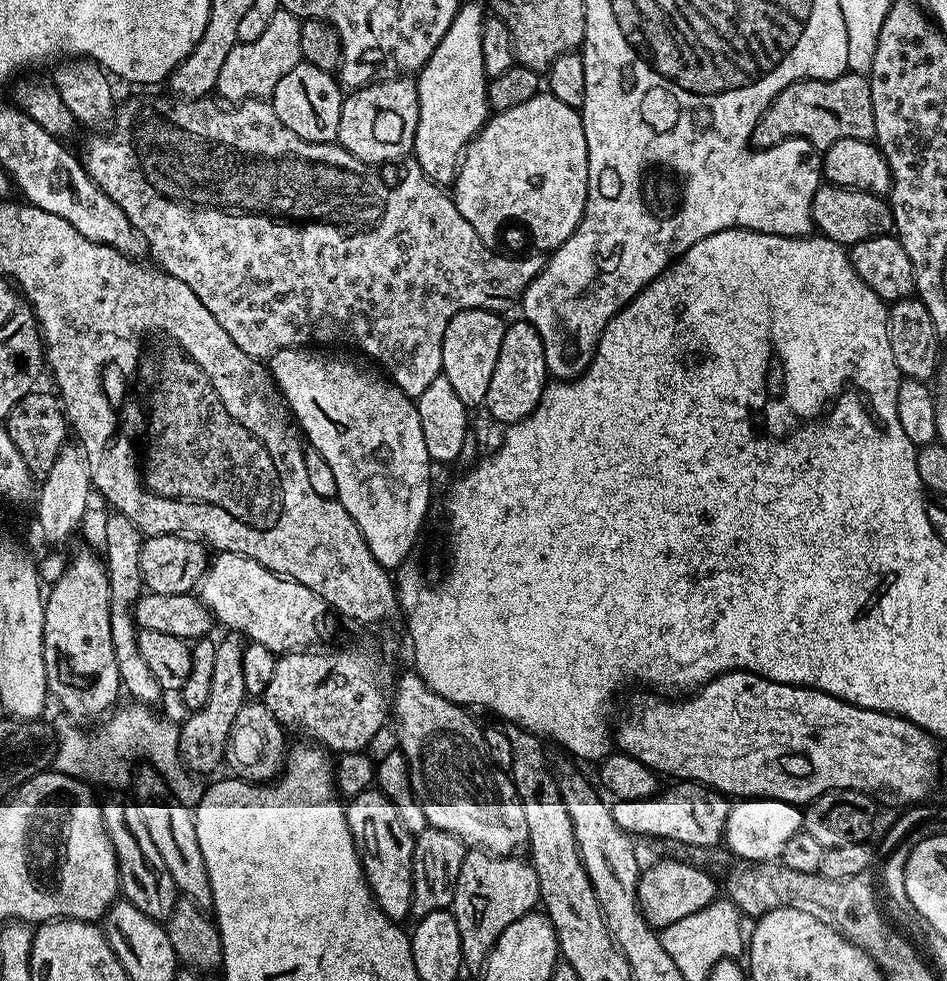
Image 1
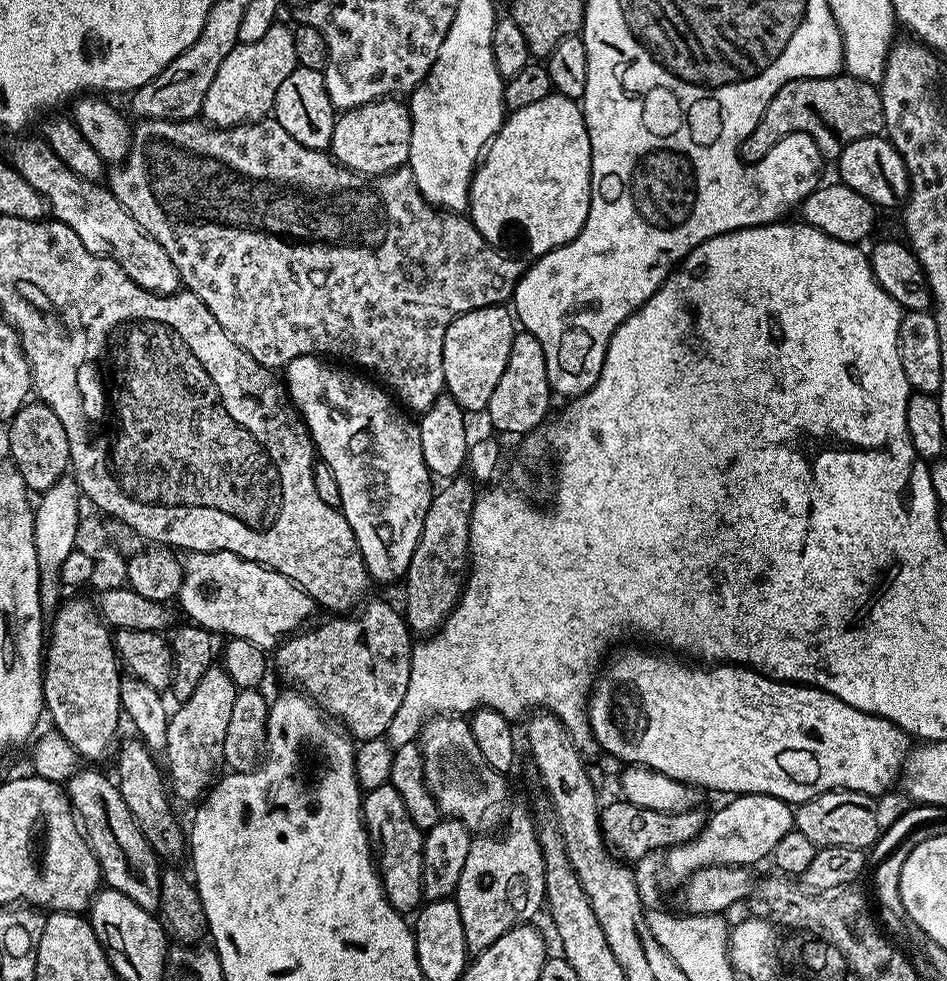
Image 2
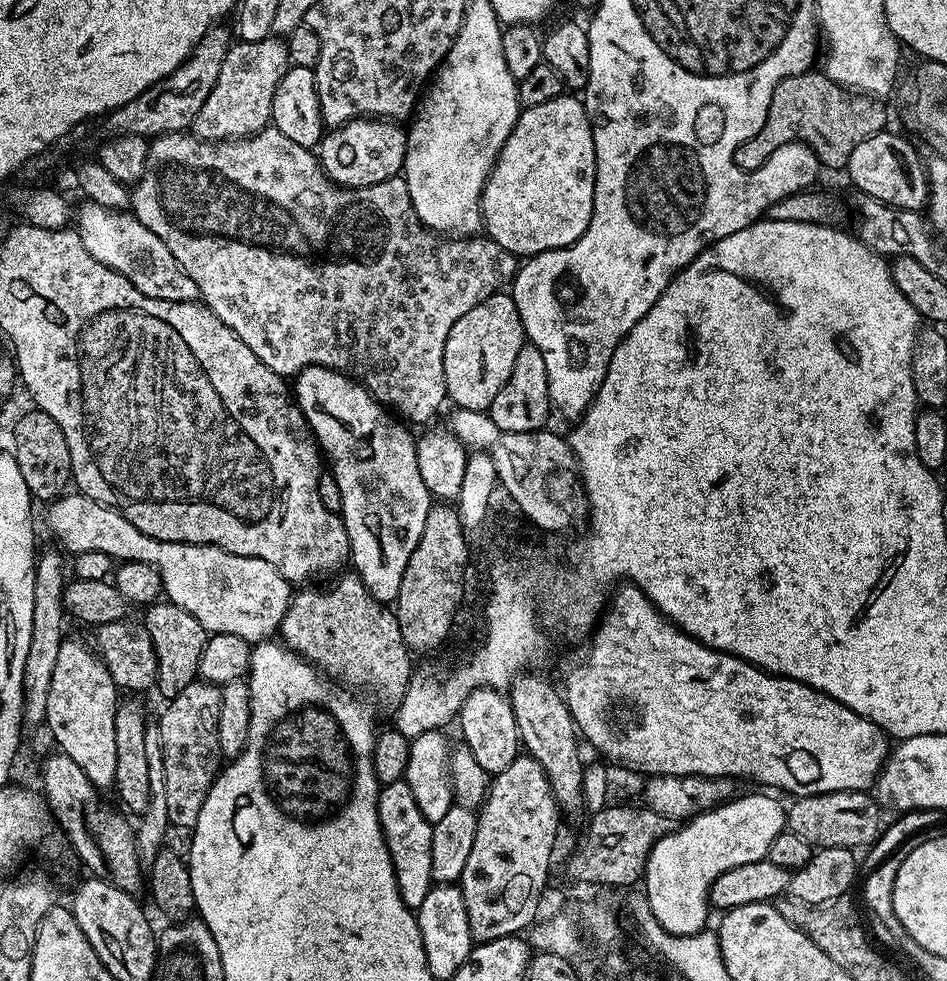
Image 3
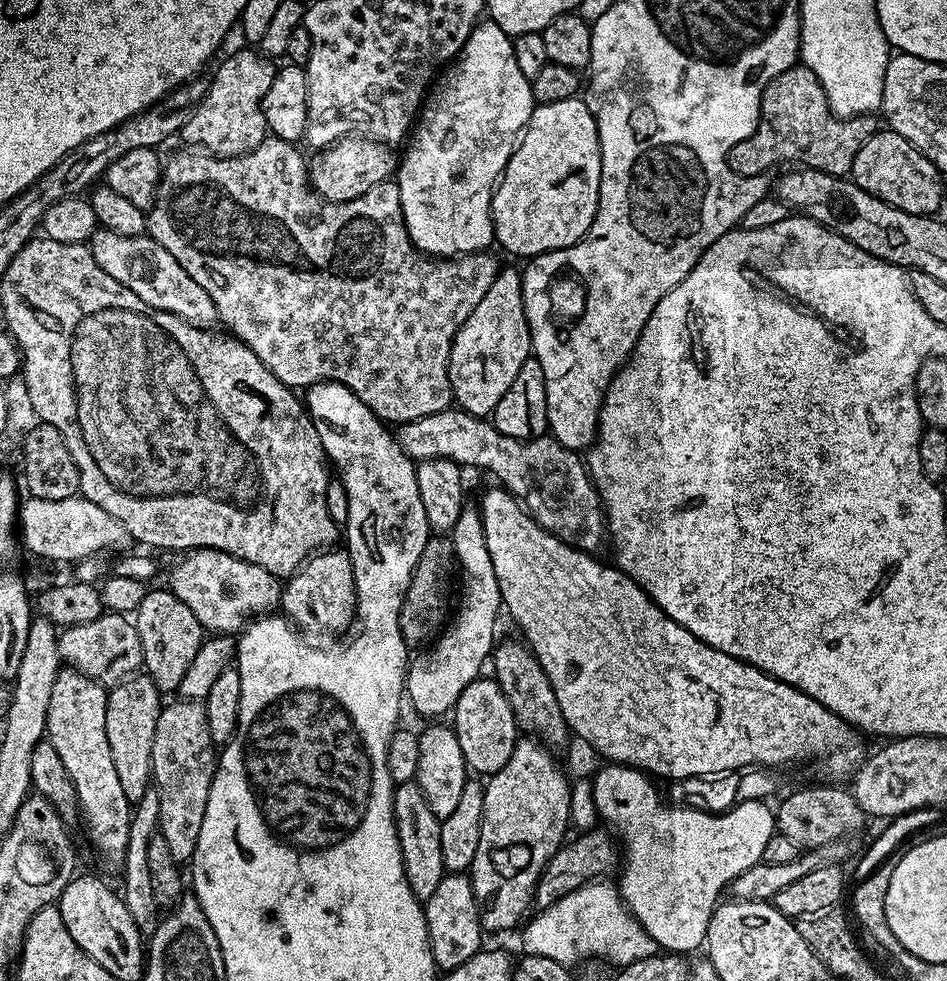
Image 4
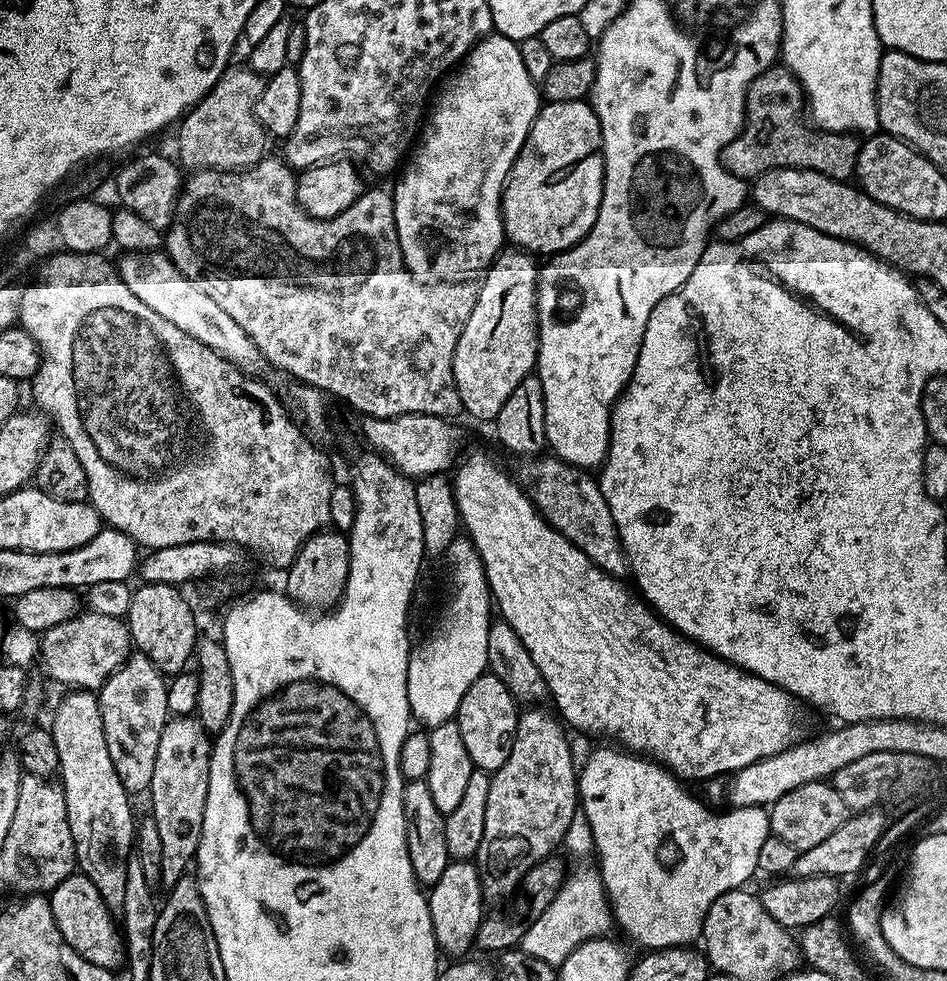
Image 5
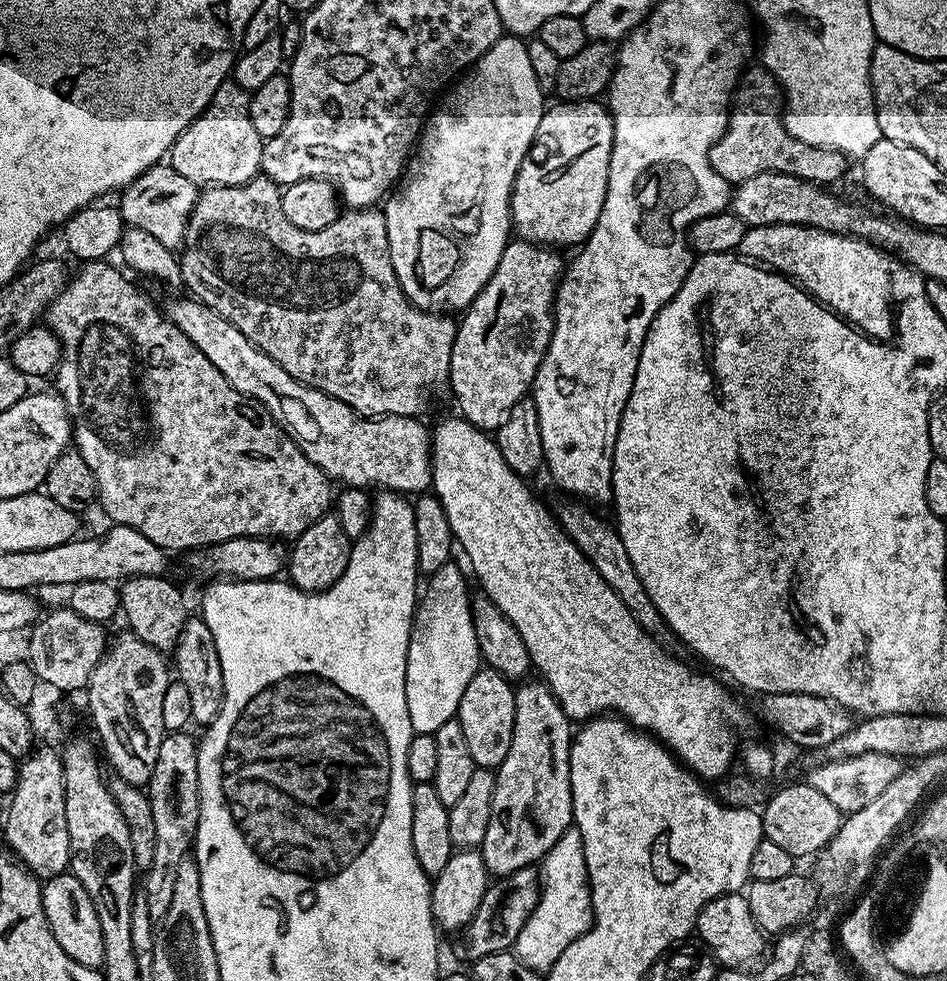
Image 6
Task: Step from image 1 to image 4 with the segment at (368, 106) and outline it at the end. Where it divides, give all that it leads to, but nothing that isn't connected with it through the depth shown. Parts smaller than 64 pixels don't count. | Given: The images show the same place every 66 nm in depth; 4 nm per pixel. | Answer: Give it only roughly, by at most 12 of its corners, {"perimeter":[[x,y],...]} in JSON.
{"perimeter":[[360,134],[321,148],[311,191],[350,202],[397,171],[389,145]]}

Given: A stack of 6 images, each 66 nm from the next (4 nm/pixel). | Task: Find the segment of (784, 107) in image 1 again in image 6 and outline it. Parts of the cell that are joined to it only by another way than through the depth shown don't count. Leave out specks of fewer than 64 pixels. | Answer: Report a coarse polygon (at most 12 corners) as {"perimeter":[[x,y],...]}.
{"perimeter":[[763,66],[736,83],[710,166],[735,186],[777,172],[832,186],[849,157],[786,130]]}

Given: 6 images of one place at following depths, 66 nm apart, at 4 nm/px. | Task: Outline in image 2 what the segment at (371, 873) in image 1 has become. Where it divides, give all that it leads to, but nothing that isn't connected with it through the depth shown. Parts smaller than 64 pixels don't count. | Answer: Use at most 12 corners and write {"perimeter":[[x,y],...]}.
{"perimeter":[[389,783],[362,815],[390,906],[415,913],[424,832]]}

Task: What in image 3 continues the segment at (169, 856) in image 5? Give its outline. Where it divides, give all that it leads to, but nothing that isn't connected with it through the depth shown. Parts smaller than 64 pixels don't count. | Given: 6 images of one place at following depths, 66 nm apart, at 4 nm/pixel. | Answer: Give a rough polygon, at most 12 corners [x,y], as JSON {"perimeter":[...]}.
{"perimeter":[[215,684],[158,723],[169,825],[196,827],[222,767]]}

